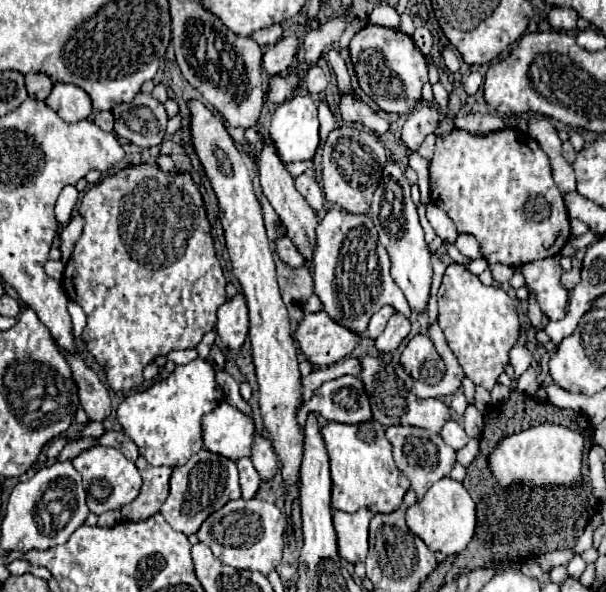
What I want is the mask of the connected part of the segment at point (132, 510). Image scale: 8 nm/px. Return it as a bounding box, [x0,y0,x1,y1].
[121,456,171,522]

